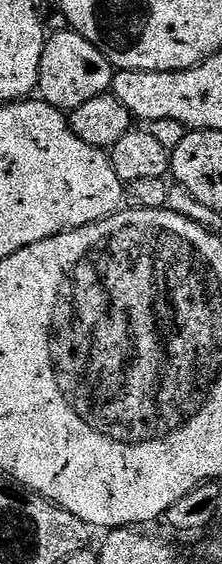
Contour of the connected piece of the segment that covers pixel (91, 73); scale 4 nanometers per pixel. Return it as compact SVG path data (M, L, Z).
M63 29L57 35L49 34L44 45L44 56L40 66L38 95L43 102L59 107L65 113L73 113L88 101L112 91L114 68L112 60L104 56L103 50L71 29Z

